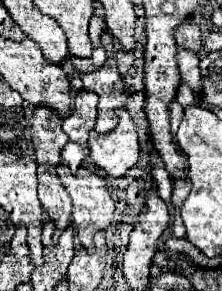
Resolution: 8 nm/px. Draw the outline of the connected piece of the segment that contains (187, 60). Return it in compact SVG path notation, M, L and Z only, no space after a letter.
M178 48L178 70L180 70L182 80L200 98L200 78L202 78L202 74L200 74L200 66L198 66L198 56L184 50L184 48Z

